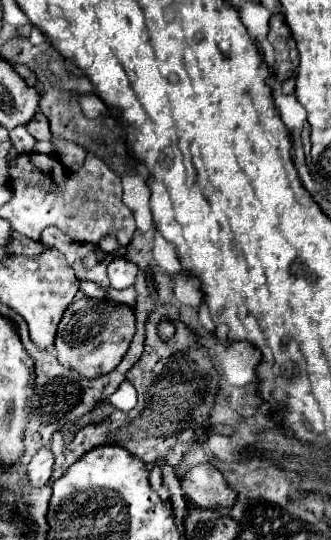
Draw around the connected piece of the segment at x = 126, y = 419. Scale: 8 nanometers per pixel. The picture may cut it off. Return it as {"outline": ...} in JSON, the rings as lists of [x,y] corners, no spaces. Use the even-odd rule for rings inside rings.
{"outline":[[[162,306],[150,314],[146,322],[146,350],[142,360],[138,360],[128,370],[126,380],[136,388],[138,404],[126,414],[116,410],[104,422],[88,424],[78,430],[66,448],[64,468],[70,468],[82,454],[90,452],[92,448],[110,444],[126,448],[132,456],[142,458],[148,464],[156,458],[166,458],[168,464],[176,466],[180,464],[186,446],[204,432],[218,388],[218,376],[210,356],[196,346],[192,330],[178,320],[176,308]],[[168,314],[172,314],[176,334],[170,340],[162,340],[158,336],[158,324],[166,320]]]}

